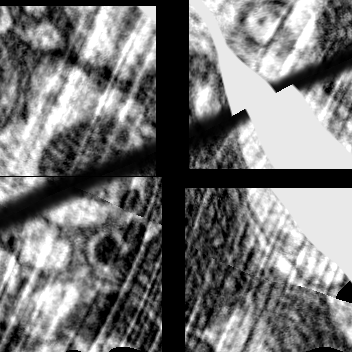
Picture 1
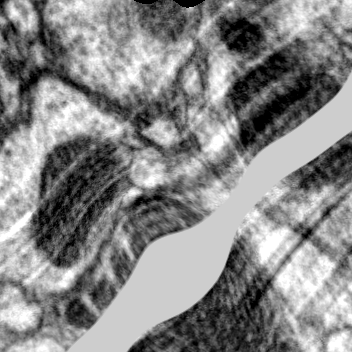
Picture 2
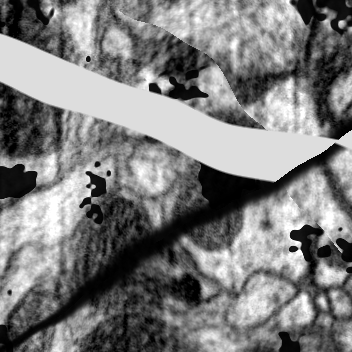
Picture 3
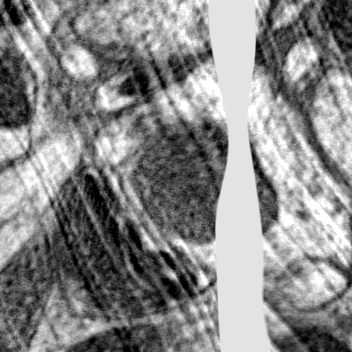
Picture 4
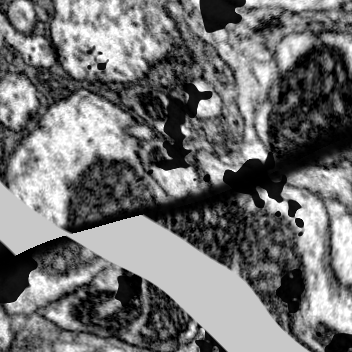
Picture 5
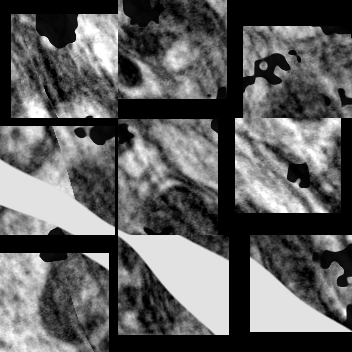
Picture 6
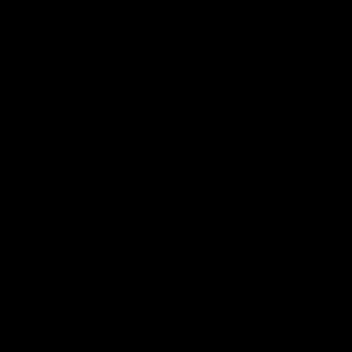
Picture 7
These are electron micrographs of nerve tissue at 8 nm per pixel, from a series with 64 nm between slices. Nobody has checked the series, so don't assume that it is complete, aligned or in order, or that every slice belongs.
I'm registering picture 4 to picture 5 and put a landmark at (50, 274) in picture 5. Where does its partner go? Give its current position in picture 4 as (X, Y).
(206, 239)

